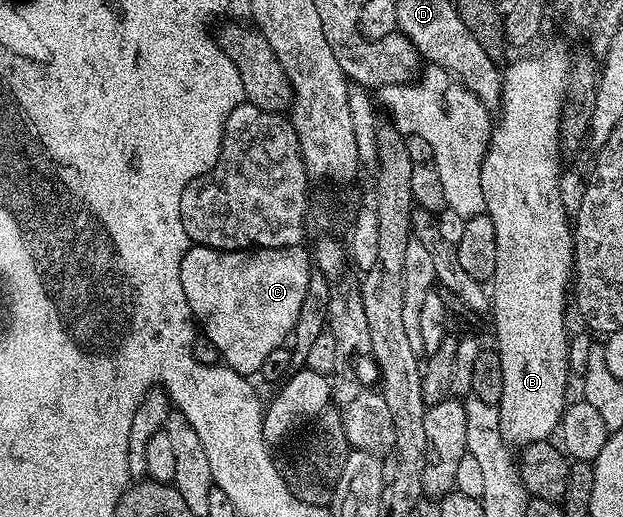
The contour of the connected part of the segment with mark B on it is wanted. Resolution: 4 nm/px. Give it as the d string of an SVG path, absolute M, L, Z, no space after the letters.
M550 44L543 50L539 56L526 56L523 60L518 60L510 69L504 72L502 77L502 98L501 105L497 109L496 119L492 124L492 131L490 133L490 144L486 148L484 154L484 162L482 163L482 169L480 170L480 190L482 191L482 203L484 205L485 215L492 218L492 226L496 226L496 270L492 277L492 285L494 284L494 290L492 288L492 319L494 318L494 336L498 339L496 344L496 351L499 354L500 364L503 366L503 396L500 398L496 405L498 413L500 414L500 430L502 431L502 437L506 439L507 444L511 446L525 446L532 442L540 442L541 440L550 440L551 437L557 433L558 426L562 422L562 412L565 410L568 397L566 397L566 379L570 376L570 340L566 337L566 296L568 300L568 289L572 284L572 273L574 271L574 234L572 231L572 220L568 215L566 216L566 204L562 201L562 188L558 185L558 175L562 172L562 159L564 159L564 153L562 151L562 143L560 142L560 118L562 117L562 103L564 102L564 94L566 93L566 83L568 82L568 70L570 69L570 61L572 59L571 53L566 53L566 48L562 44Z

